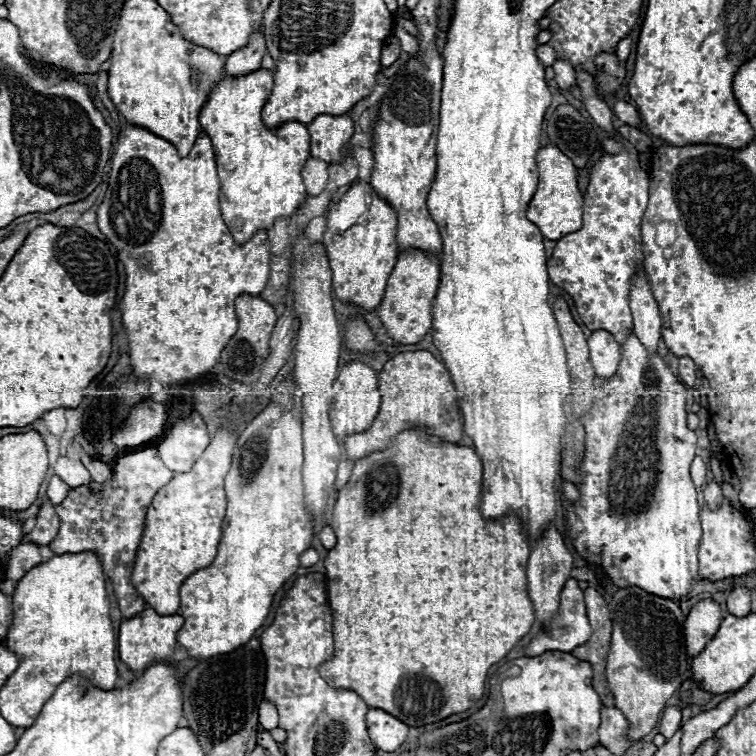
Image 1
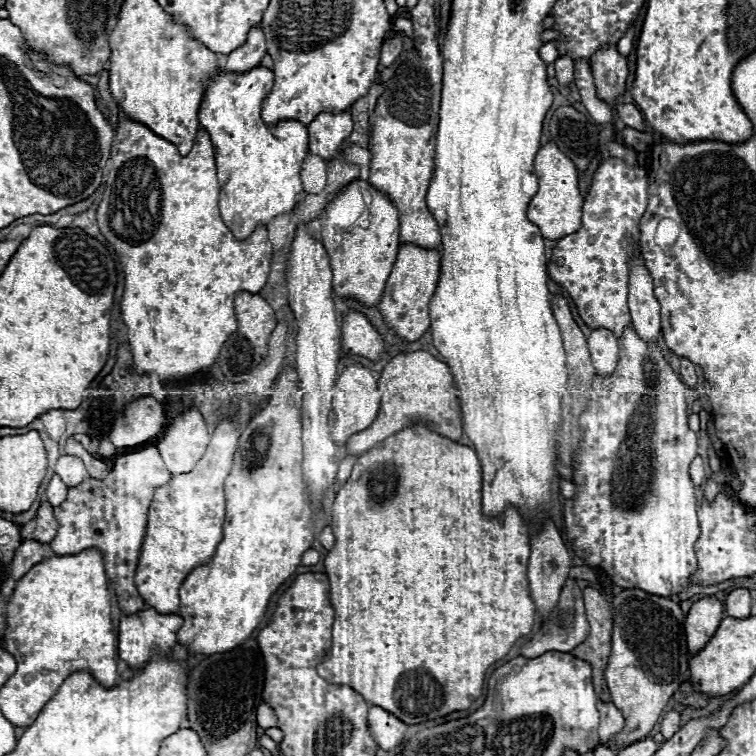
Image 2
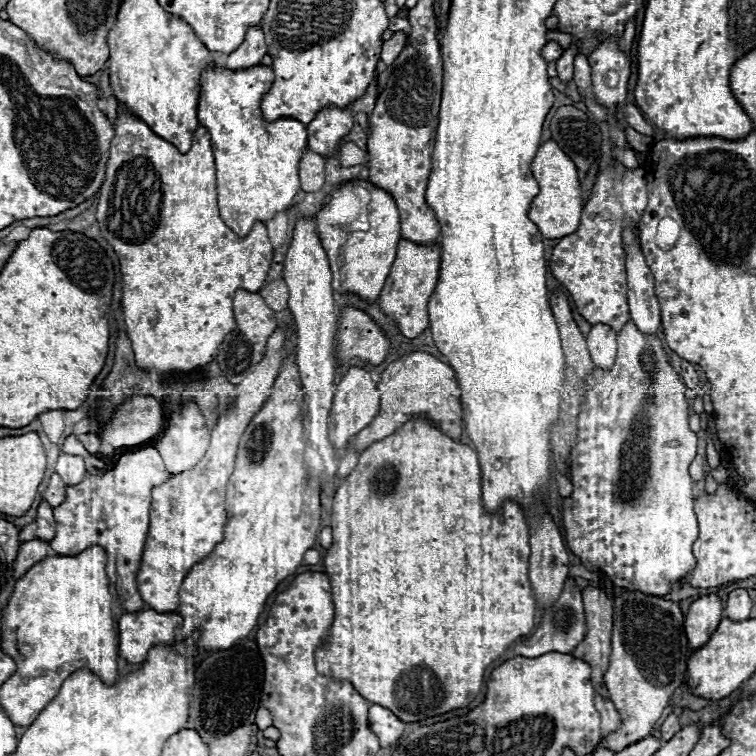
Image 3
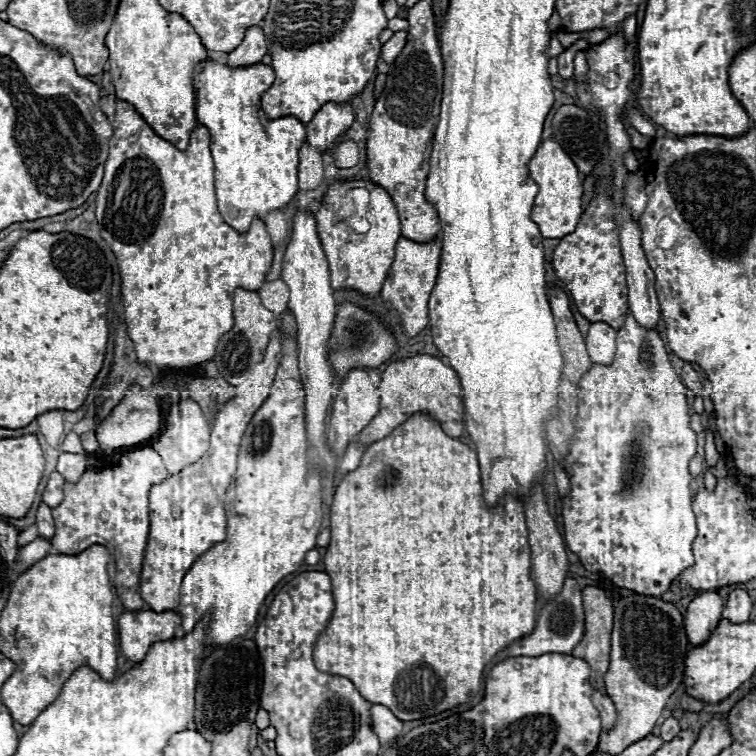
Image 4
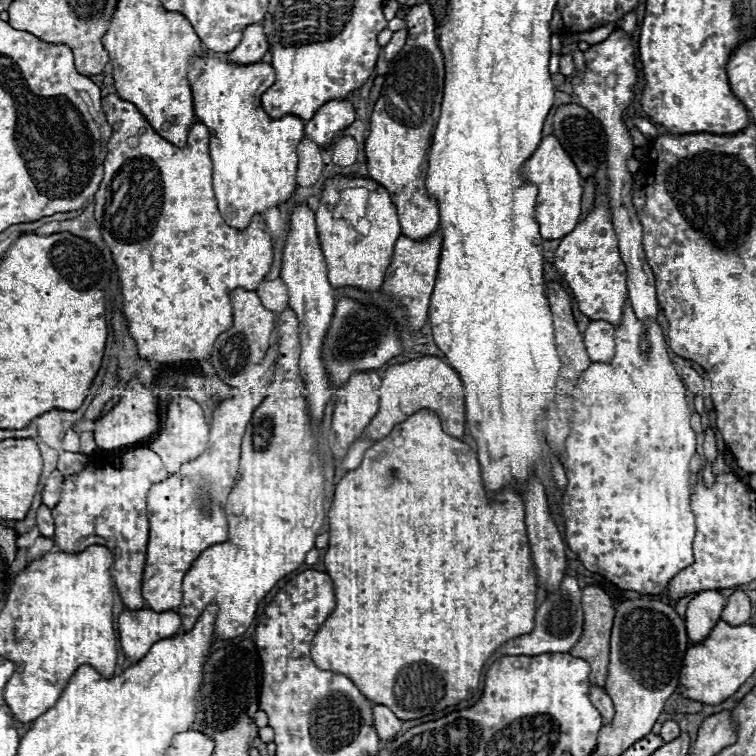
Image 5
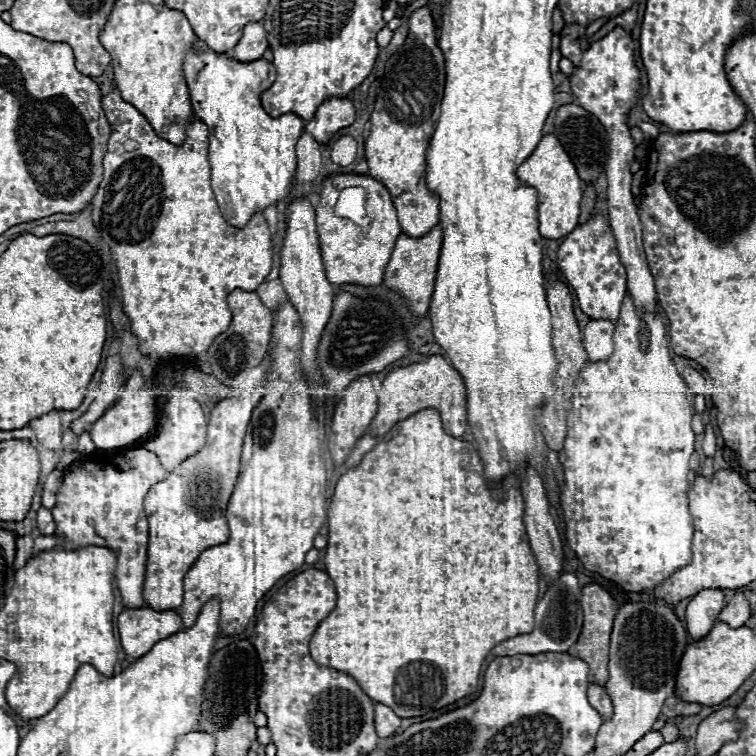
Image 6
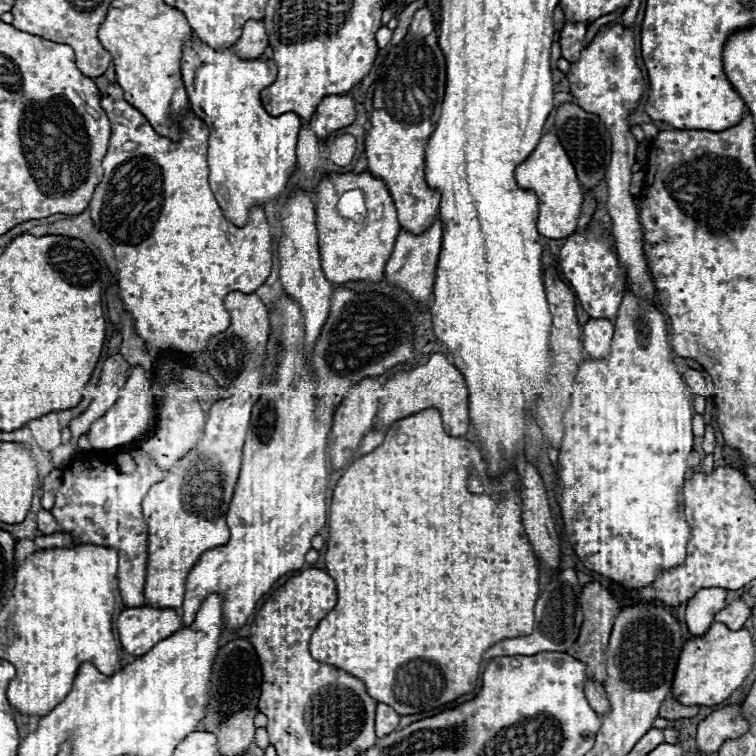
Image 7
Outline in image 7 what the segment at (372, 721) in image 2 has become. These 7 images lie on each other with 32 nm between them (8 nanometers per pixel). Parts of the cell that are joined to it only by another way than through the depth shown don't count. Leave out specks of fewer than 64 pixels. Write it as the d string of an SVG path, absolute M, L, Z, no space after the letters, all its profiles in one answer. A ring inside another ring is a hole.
M378 702L376 706L376 736L382 738L390 732L394 732L398 728L398 722L400 722L400 716L384 702Z

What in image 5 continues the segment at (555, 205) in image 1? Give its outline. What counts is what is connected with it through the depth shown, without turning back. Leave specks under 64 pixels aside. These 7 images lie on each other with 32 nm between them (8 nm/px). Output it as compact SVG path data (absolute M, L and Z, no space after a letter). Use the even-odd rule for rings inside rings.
M550 134L542 138L536 152L524 162L522 176L530 184L538 188L538 200L536 200L536 220L540 224L542 238L558 240L566 234L570 234L580 218L580 198L582 198L582 180L578 176L578 170L570 156L564 152L564 148L558 144L558 140Z

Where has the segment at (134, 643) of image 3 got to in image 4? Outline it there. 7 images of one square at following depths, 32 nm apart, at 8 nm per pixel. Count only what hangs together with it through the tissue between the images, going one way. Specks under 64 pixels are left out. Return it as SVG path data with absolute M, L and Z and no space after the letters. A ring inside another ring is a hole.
M134 610L124 612L118 618L120 650L132 662L142 662L148 648L154 642L172 640L180 628L182 620L176 612L154 612L154 610Z

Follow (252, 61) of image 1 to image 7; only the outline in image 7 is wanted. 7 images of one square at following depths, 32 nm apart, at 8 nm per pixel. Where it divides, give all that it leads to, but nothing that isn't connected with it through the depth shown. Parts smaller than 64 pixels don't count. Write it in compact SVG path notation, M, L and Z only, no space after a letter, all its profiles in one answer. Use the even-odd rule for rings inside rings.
M248 20L244 24L242 36L234 44L234 50L240 54L240 58L254 60L254 58L262 56L266 46L268 46L268 36L266 36L262 20Z

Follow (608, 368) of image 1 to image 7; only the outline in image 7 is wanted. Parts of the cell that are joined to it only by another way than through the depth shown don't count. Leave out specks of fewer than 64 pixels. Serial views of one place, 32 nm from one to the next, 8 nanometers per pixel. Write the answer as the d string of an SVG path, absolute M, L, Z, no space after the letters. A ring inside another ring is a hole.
M590 318L584 324L582 330L582 342L584 350L590 354L590 358L602 358L610 350L614 324L608 318Z

